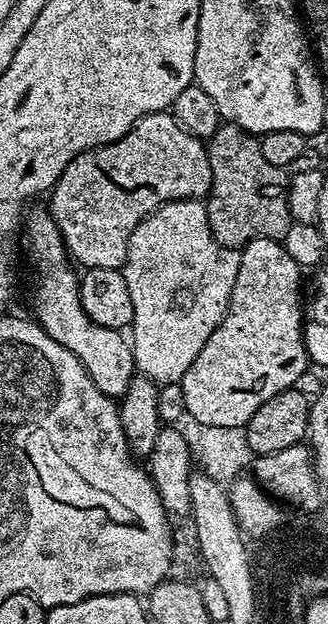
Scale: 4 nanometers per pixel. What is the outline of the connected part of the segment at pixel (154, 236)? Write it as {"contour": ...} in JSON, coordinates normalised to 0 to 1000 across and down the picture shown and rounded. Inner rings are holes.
{"contour":[[[543,319],[524,325],[500,325],[494,332],[445,345],[424,356],[418,367],[405,367],[405,373],[393,380],[393,399],[369,429],[381,444],[381,457],[393,457],[393,476],[405,481],[405,514],[393,526],[393,543],[399,563],[412,569],[415,596],[451,603],[463,611],[488,617],[506,617],[506,614],[555,615],[576,585],[588,585],[588,579],[601,579],[601,566],[613,566],[613,559],[625,559],[625,546],[637,546],[649,527],[662,527],[662,521],[674,521],[674,514],[686,508],[692,490],[698,489],[698,476],[710,470],[710,450],[723,450],[726,429],[729,402],[710,396],[680,396],[655,385],[649,373],[637,367],[628,324],[601,319]]]}

